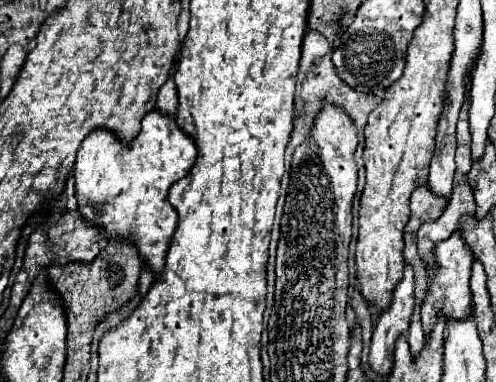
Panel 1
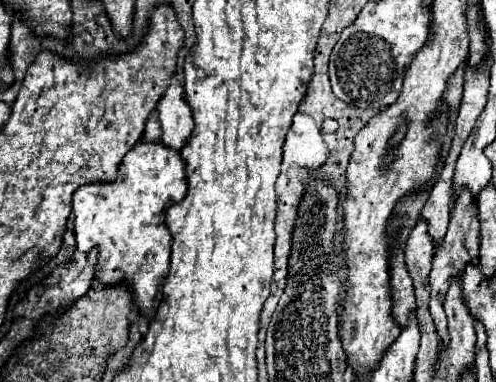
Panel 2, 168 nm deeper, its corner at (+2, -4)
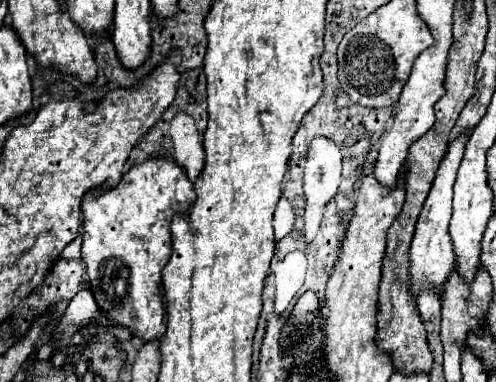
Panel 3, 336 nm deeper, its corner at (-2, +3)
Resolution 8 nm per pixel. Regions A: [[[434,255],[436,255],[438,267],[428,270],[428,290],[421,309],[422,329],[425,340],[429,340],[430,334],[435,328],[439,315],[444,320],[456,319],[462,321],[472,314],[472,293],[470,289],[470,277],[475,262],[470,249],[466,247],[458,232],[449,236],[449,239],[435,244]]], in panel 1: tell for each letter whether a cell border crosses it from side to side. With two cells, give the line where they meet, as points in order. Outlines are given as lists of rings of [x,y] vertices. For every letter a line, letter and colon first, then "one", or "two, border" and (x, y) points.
A: one

